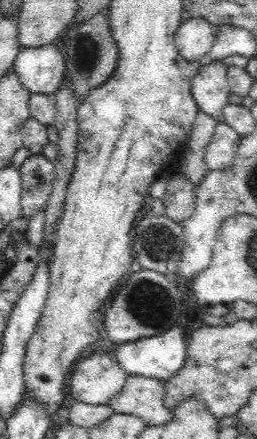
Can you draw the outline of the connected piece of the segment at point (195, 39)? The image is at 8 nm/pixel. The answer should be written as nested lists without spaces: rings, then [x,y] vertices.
[[[201,17],[181,23],[174,32],[174,44],[179,55],[192,63],[205,61],[216,40],[215,28]]]

